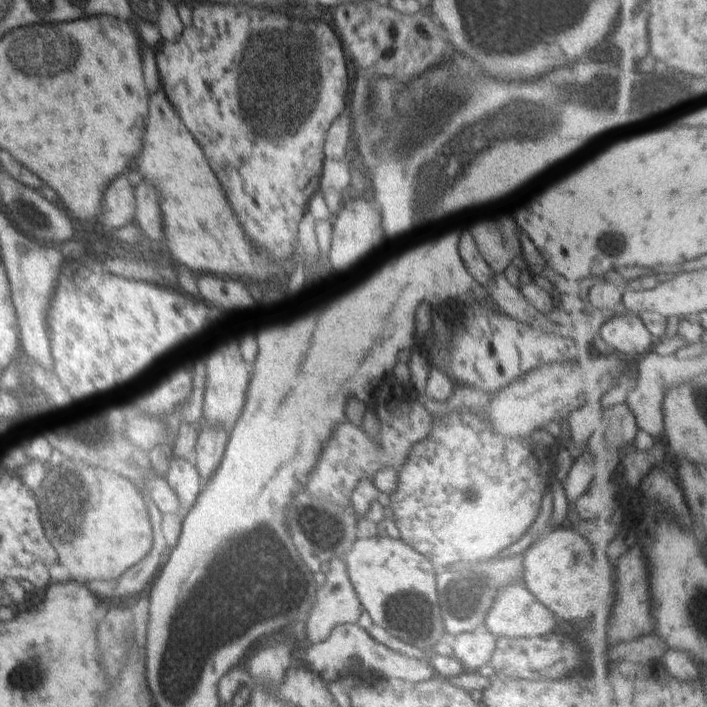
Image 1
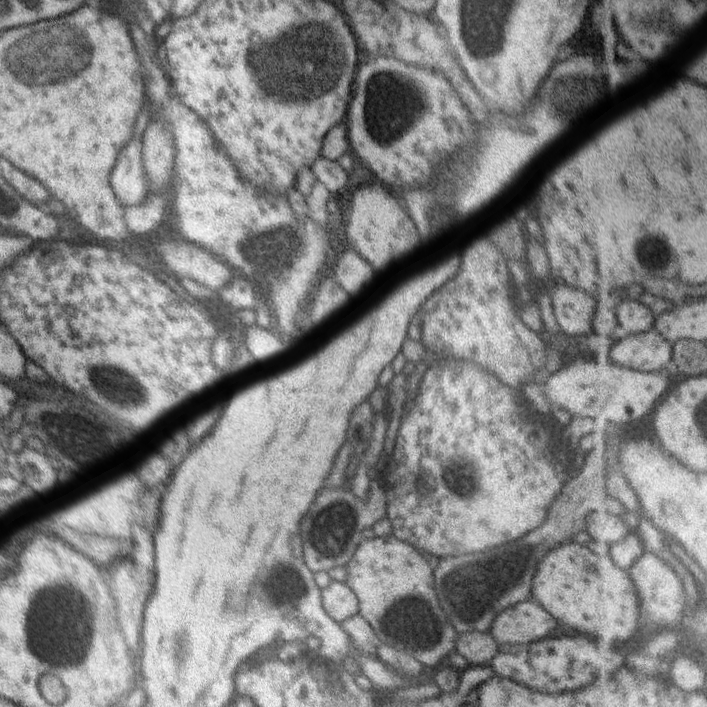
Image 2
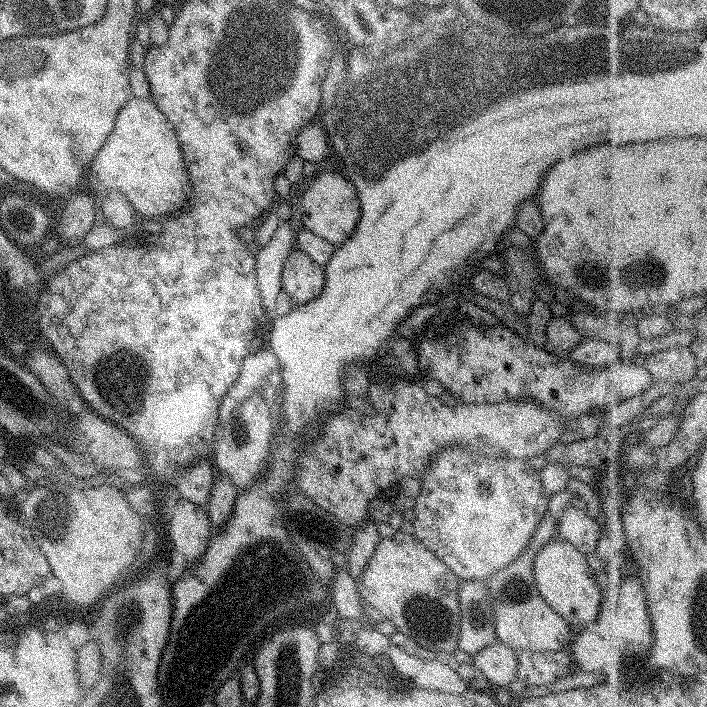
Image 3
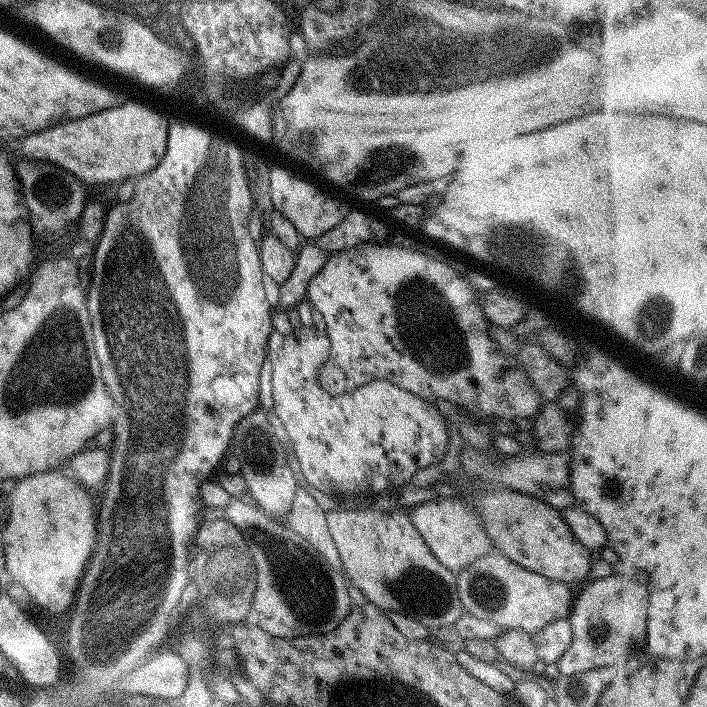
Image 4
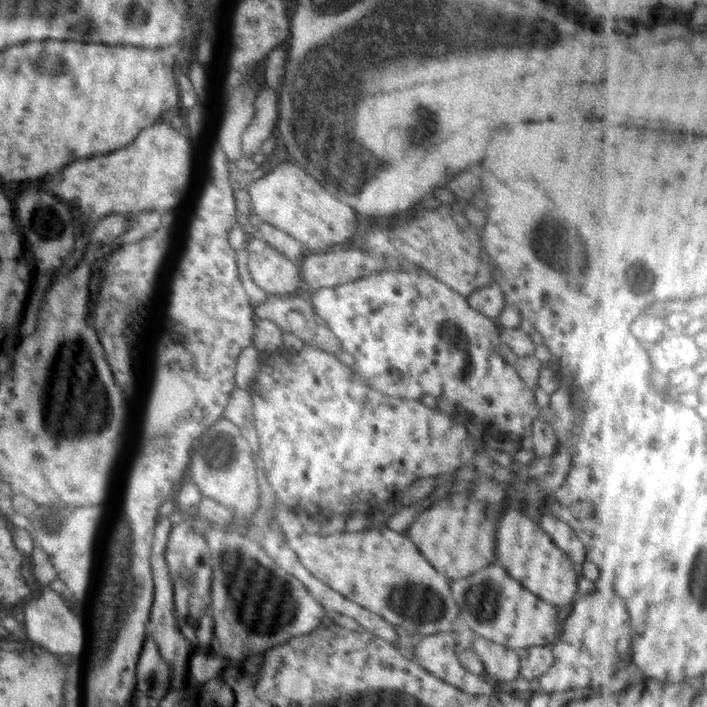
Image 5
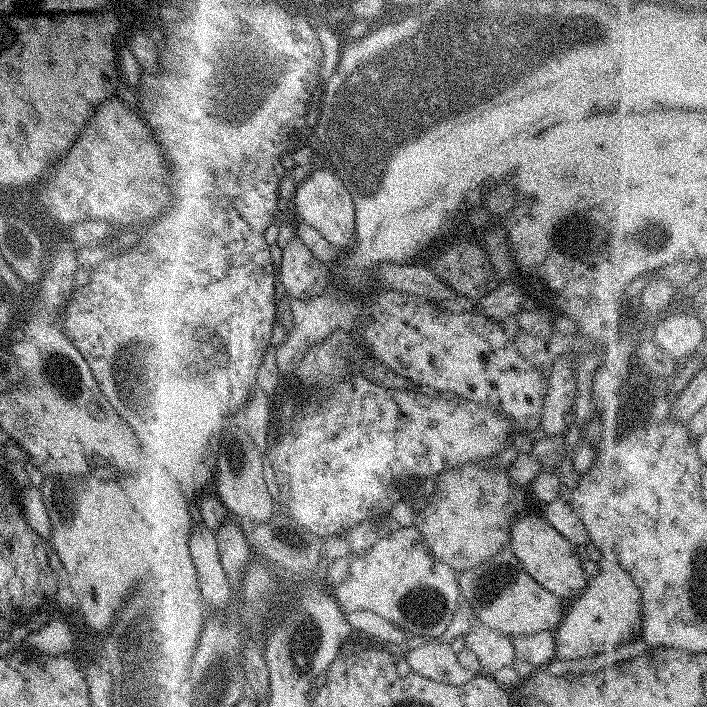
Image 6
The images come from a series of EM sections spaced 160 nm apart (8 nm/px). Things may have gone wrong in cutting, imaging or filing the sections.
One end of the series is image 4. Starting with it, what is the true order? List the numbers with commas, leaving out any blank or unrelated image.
4, 5, 6, 3, 1, 2

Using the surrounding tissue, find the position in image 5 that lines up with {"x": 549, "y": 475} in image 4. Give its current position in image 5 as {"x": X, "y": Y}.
{"x": 529, "y": 488}

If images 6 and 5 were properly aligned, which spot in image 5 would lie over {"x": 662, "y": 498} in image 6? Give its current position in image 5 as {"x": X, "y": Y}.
{"x": 661, "y": 501}

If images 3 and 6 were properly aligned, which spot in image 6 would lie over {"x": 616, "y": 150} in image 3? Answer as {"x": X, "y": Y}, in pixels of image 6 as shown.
{"x": 626, "y": 126}

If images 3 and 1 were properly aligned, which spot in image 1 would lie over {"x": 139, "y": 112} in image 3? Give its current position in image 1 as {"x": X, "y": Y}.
{"x": 159, "y": 126}

